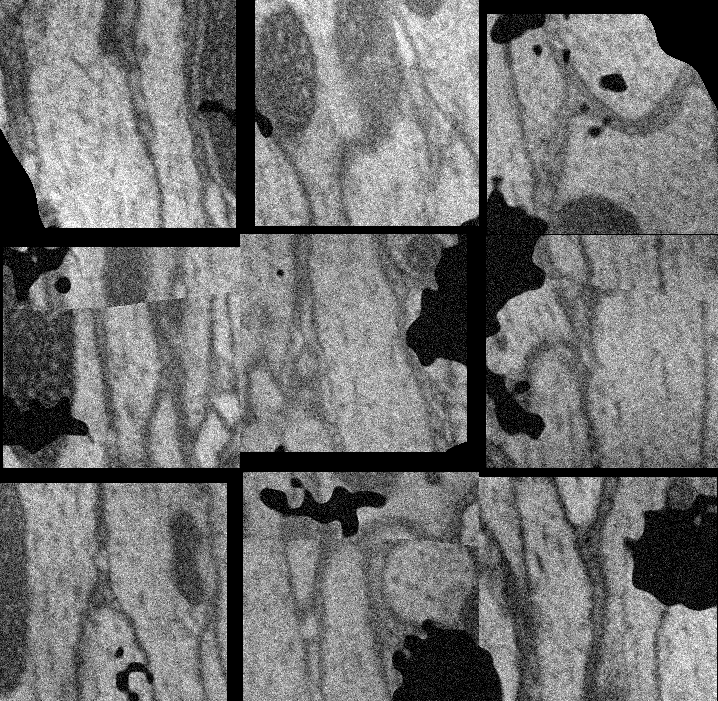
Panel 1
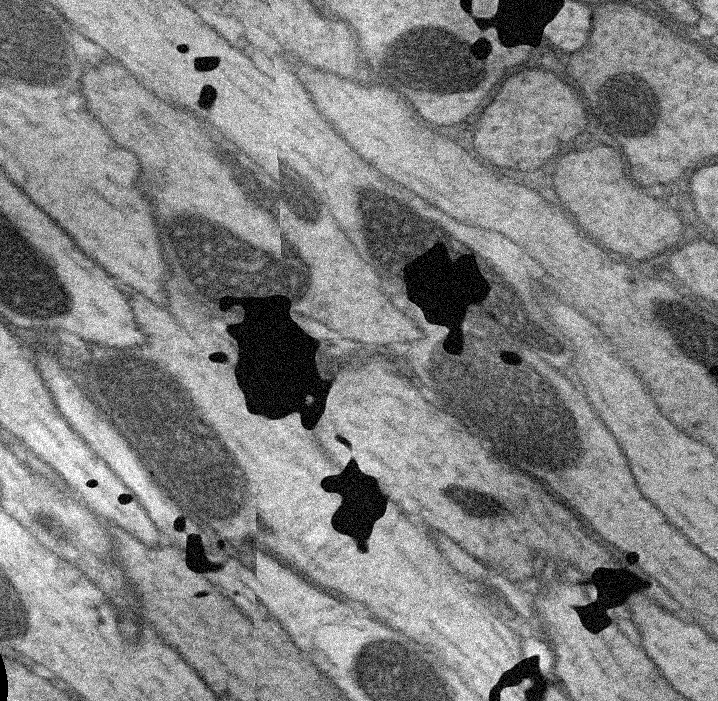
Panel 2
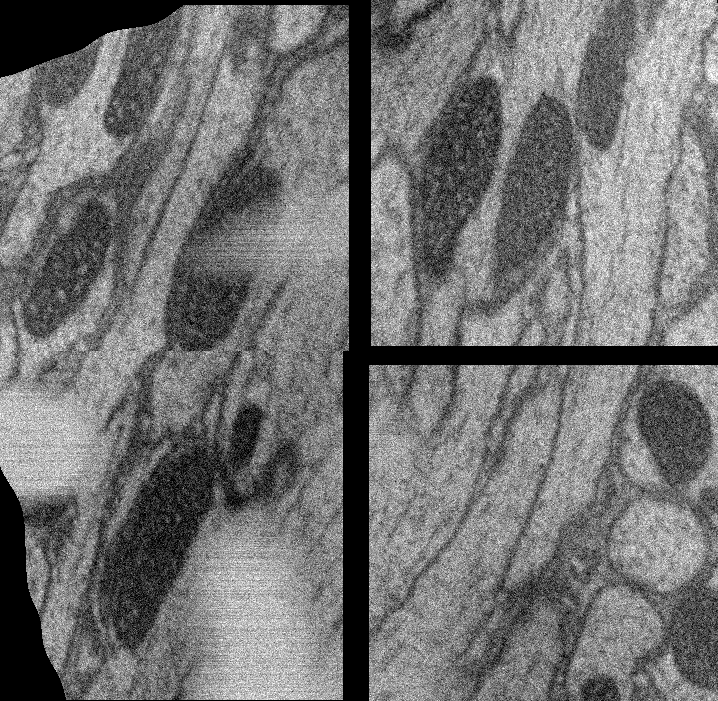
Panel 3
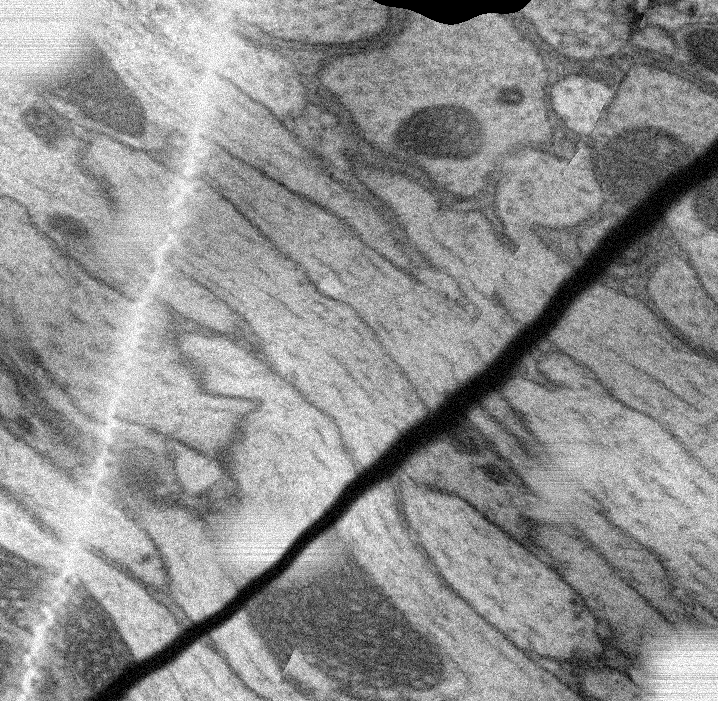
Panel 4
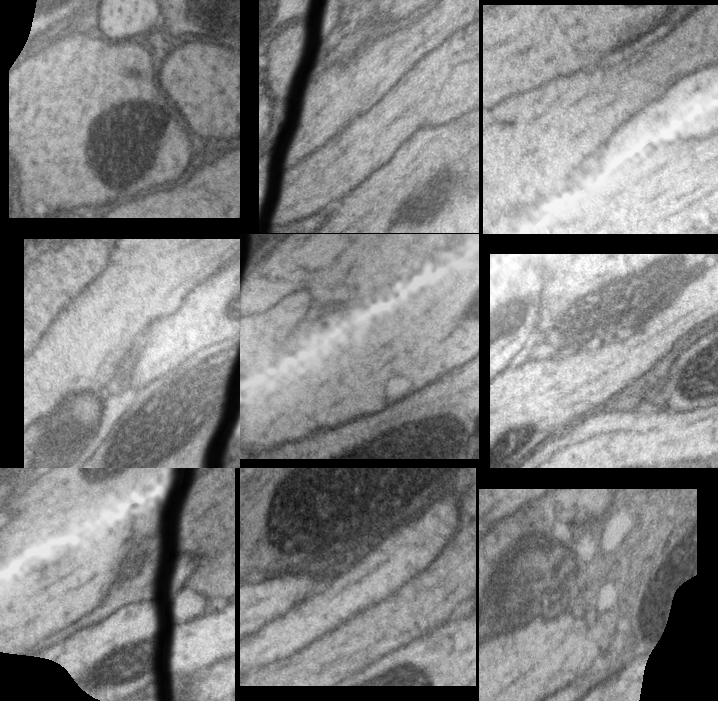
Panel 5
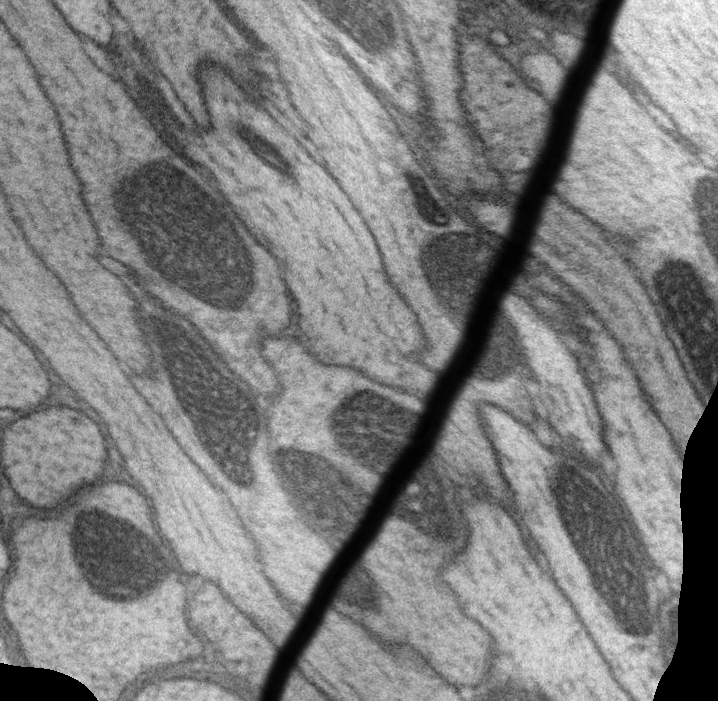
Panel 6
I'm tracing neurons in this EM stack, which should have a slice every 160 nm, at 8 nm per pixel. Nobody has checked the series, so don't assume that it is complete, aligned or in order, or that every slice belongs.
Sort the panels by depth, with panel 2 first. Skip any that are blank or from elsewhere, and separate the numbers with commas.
2, 6, 5, 3, 1, 4

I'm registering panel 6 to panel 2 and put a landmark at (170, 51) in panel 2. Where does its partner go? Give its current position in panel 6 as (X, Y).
(344, 647)

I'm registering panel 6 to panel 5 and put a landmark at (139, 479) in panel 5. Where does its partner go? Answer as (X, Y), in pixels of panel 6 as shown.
(407, 568)

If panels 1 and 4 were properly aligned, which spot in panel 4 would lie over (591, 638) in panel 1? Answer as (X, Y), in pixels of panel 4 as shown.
(32, 445)

